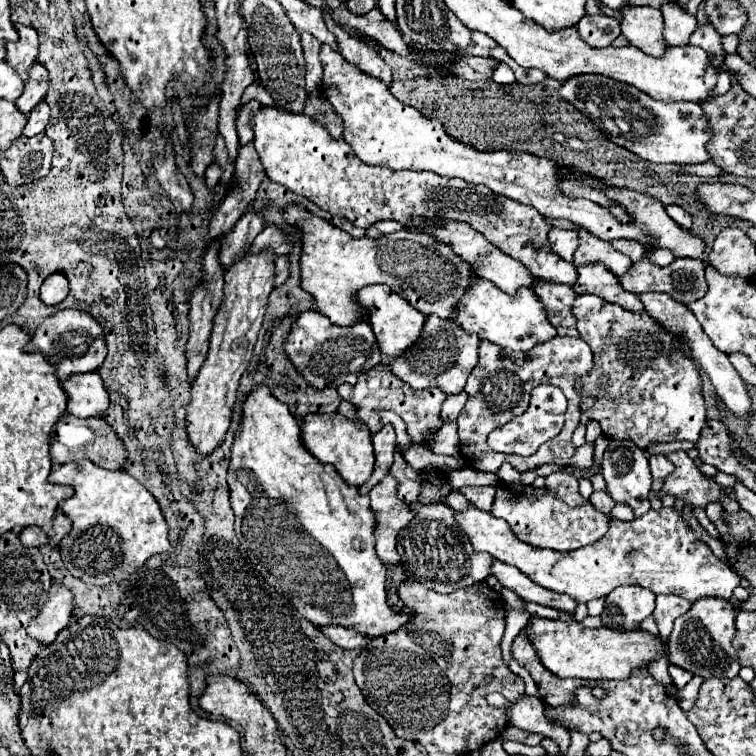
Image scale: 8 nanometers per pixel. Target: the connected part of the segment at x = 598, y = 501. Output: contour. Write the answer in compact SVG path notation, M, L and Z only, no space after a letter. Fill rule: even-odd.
M594 491L590 497L592 505L605 515L610 514L614 501L606 491Z

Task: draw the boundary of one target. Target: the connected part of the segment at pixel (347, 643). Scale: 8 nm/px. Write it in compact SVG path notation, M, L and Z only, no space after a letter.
M320 626L320 630L324 632L324 636L328 636L328 640L332 640L336 646L346 648L346 650L354 650L354 648L362 648L364 646L364 636L356 630L348 630L344 626Z

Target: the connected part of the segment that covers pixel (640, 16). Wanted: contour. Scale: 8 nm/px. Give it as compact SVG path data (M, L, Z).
M628 6L620 10L622 34L626 40L650 56L664 56L668 44L664 44L664 18L656 8Z

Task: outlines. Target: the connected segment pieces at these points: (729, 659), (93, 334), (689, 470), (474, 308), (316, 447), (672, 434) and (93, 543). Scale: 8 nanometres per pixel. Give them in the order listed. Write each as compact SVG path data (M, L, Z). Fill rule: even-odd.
M702 598L692 604L686 616L680 616L674 624L674 630L666 642L668 660L674 666L680 666L694 676L702 678L734 678L738 676L740 662L736 650L732 648L734 640L734 618L736 612L728 600L720 598Z
M60 310L46 318L32 334L24 352L40 352L54 368L60 380L72 374L94 372L106 358L106 340L100 324L84 310Z
M672 452L668 454L670 462L676 466L672 476L666 478L662 496L672 494L678 500L690 502L692 506L706 506L708 502L722 502L724 488L716 484L712 478L702 476L700 470L694 466L686 452Z
M478 276L468 292L460 298L460 304L456 306L456 316L452 316L452 320L460 324L460 328L464 328L466 332L476 334L480 340L488 340L492 344L498 344L500 348L514 352L526 352L536 344L556 336L556 328L548 322L544 306L530 288L520 288L516 296L508 296L506 292L500 292L500 288L496 288L492 282Z
M308 414L300 426L300 438L312 456L316 456L320 462L334 464L338 468L340 476L348 484L362 486L370 478L370 474L374 470L372 436L370 436L368 426L364 422L360 422L358 418L346 418L340 414L336 414L332 418Z
M584 294L574 300L572 316L576 316L576 330L580 338L592 348L594 356L592 372L588 372L588 376L580 380L580 388L576 388L582 398L580 408L590 420L600 424L602 434L610 440L630 440L638 448L646 448L652 442L674 440L688 440L696 444L700 430L706 424L706 402L702 398L700 370L680 344L680 334L666 330L646 312L630 312L592 294Z
M80 460L56 466L48 480L74 488L74 496L58 506L72 522L70 534L64 536L58 548L66 570L74 578L94 586L120 582L150 556L170 550L168 526L156 498L128 472L104 470L90 460Z

